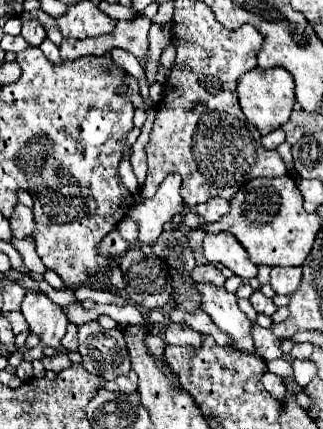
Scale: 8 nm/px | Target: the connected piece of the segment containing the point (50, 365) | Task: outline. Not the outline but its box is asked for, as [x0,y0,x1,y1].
[43,352,71,374]

